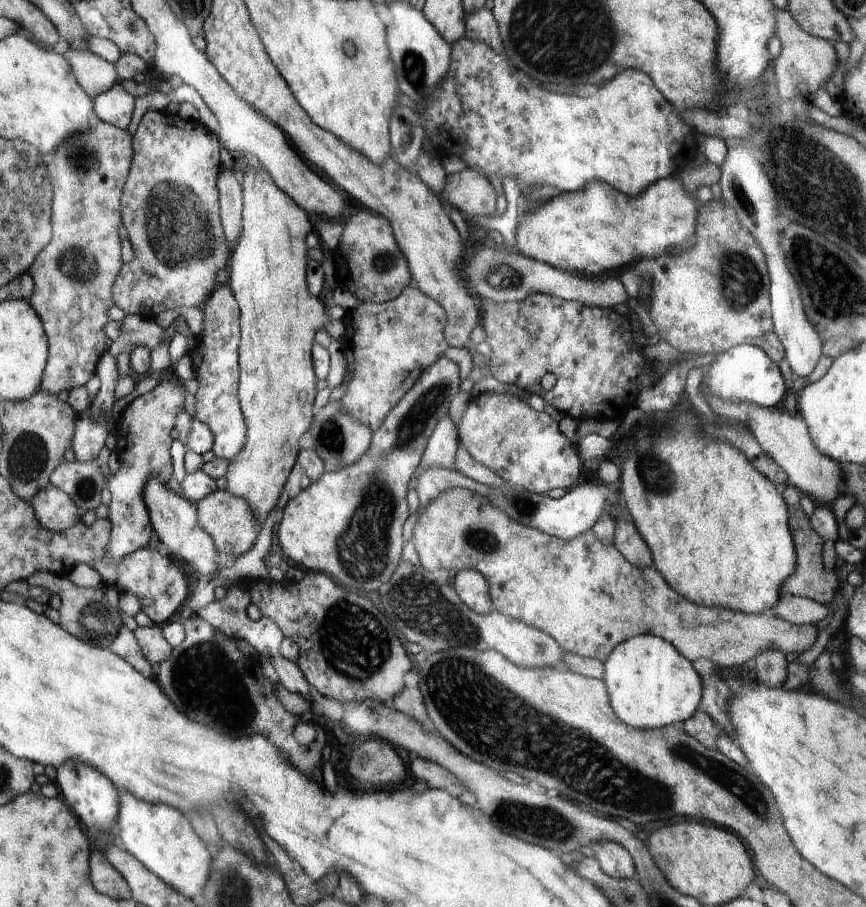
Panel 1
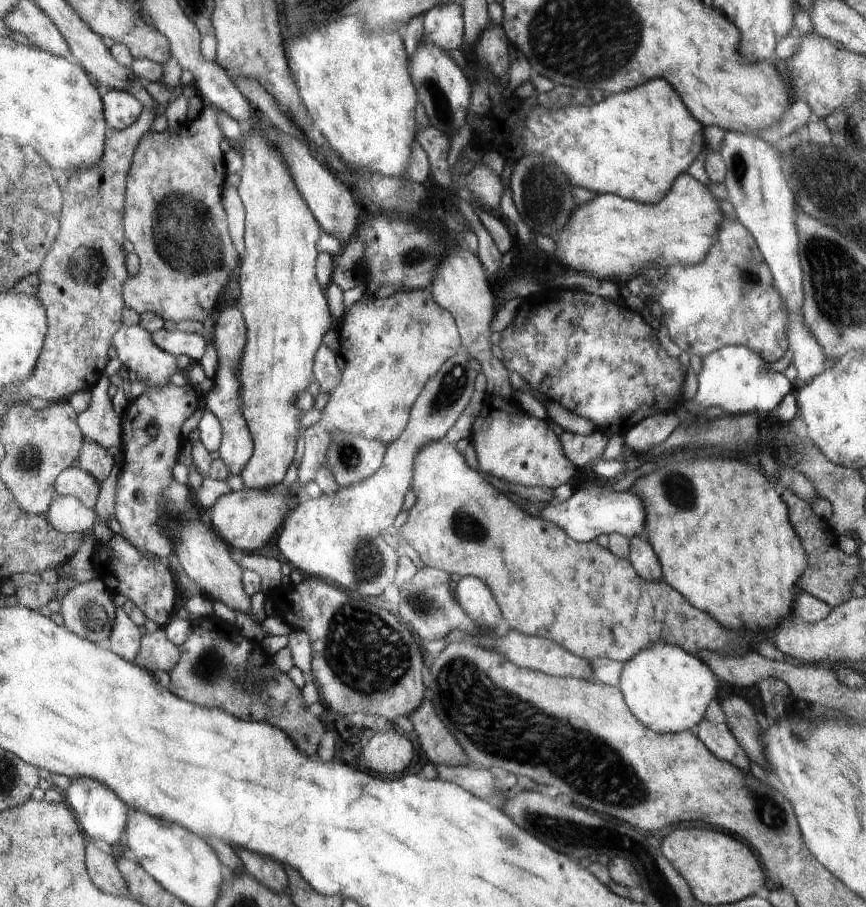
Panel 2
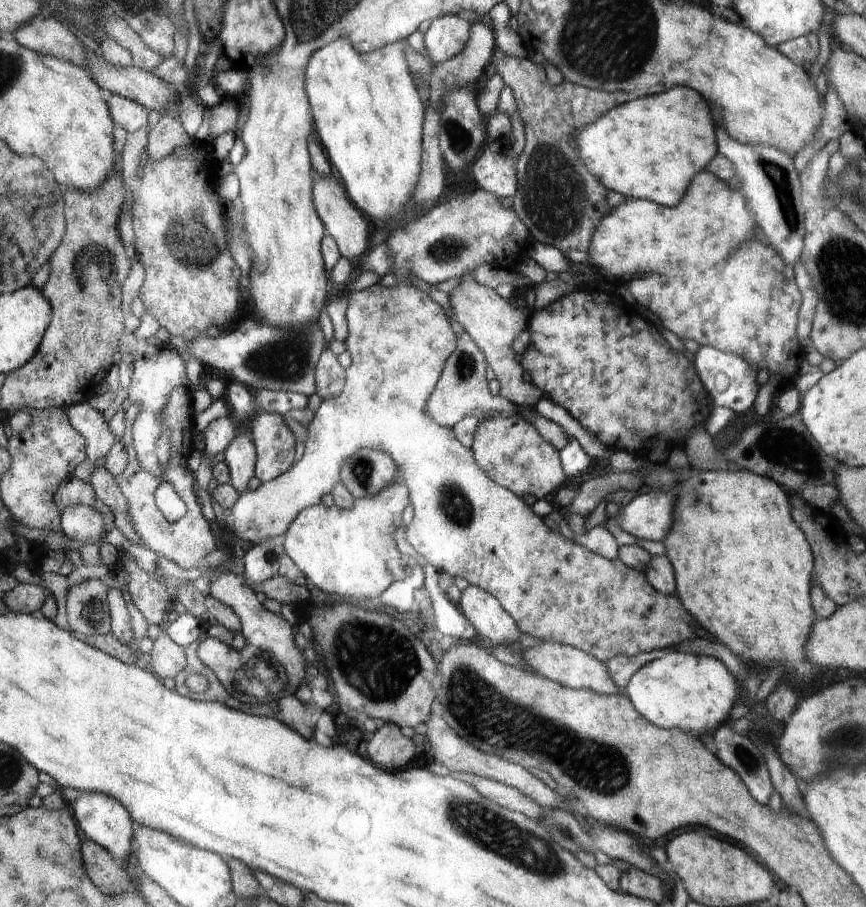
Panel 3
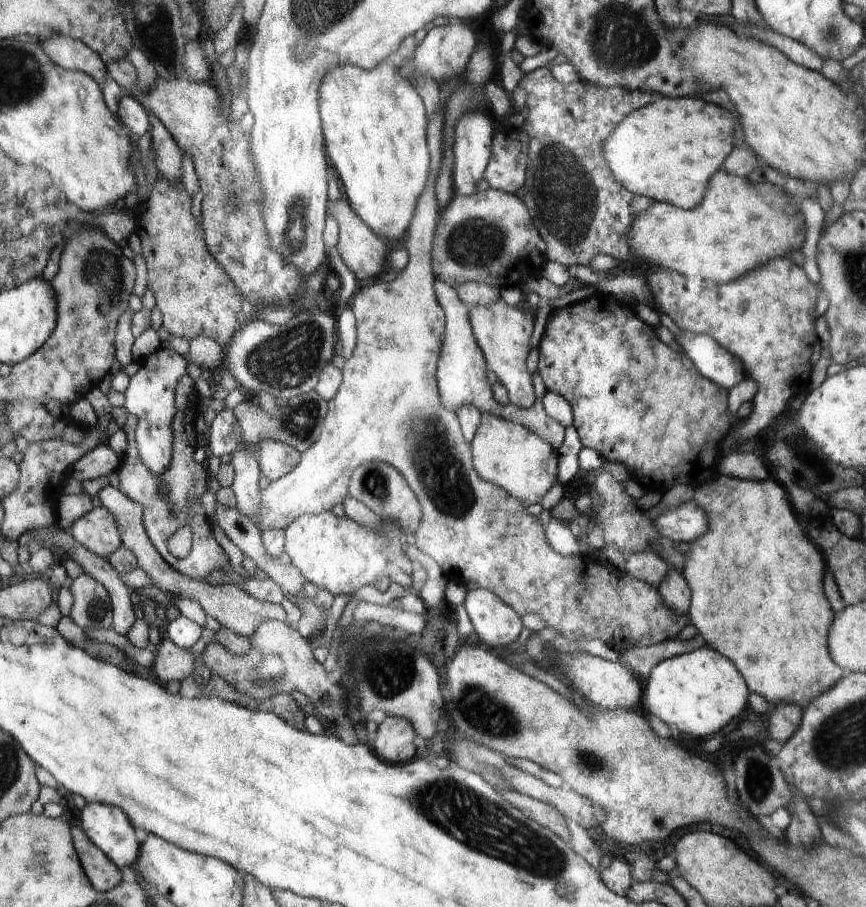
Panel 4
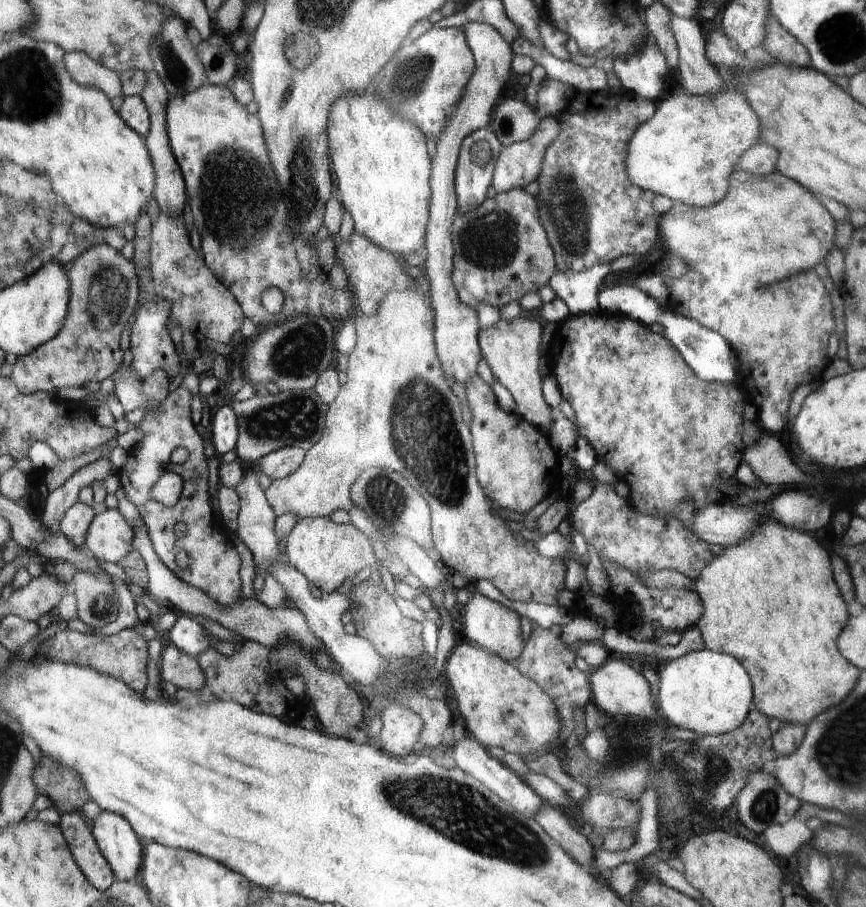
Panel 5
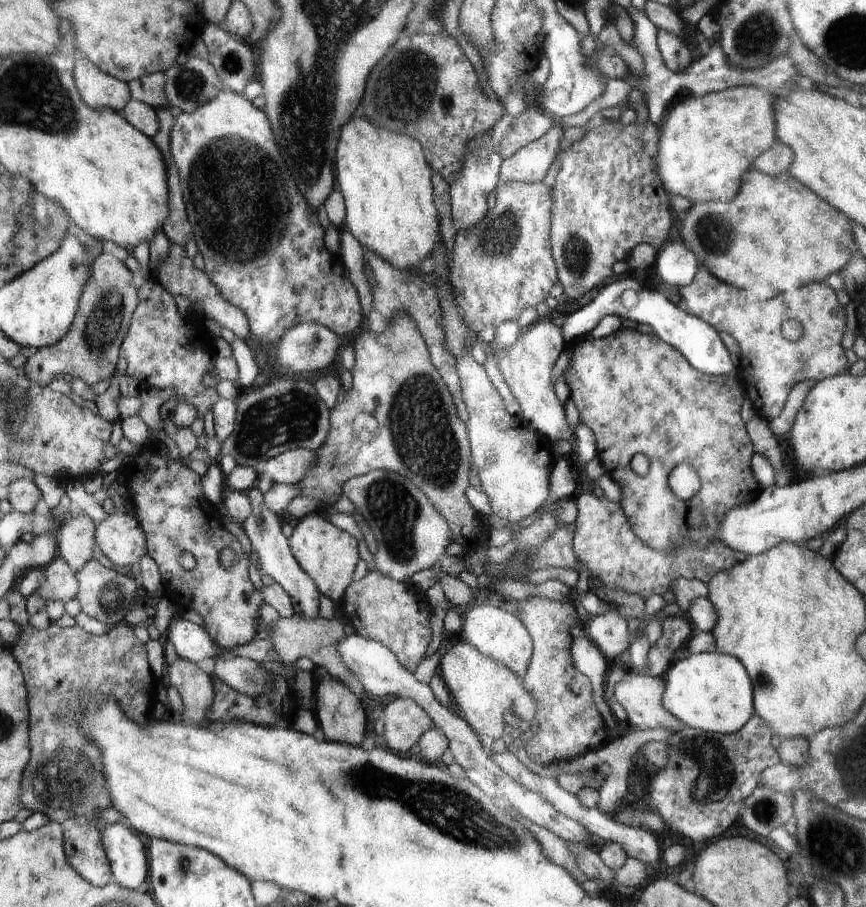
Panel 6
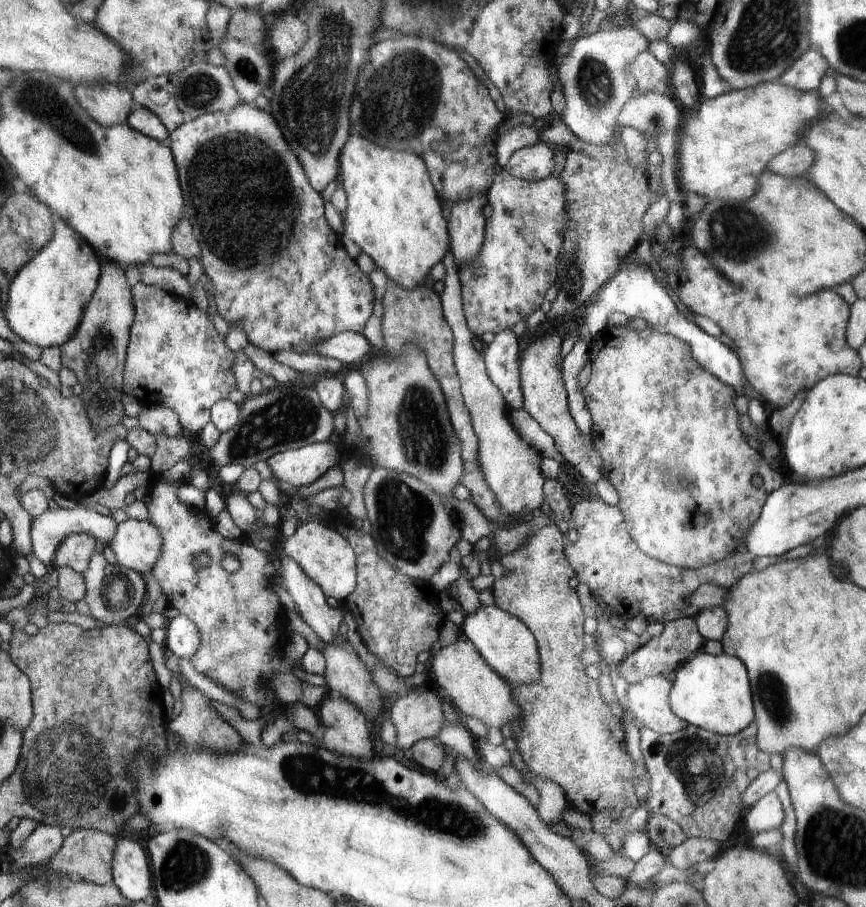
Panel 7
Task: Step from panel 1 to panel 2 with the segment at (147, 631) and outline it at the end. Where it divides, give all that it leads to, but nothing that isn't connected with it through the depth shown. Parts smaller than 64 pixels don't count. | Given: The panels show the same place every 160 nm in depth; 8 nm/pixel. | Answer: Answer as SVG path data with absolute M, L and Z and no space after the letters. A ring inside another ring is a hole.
M158 627L154 633L146 633L141 638L135 664L153 674L159 670L170 674L180 658L180 648L169 639L163 627Z

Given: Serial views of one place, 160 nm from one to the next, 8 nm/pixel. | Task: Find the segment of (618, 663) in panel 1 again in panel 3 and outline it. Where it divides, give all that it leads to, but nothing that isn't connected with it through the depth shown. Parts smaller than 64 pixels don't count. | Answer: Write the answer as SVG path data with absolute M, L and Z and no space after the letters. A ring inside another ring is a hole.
M680 651L667 652L662 658L657 658L645 664L625 686L624 692L635 709L648 721L662 728L678 728L688 733L714 732L724 725L730 717L730 709L737 702L738 680L728 672L721 660L709 656L696 656Z

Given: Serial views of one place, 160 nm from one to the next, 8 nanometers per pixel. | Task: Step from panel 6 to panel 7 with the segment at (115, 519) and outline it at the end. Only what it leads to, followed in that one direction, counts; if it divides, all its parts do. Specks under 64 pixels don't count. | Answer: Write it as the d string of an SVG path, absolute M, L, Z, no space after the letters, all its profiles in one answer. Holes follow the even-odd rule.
M128 518L117 524L116 534L108 546L114 551L118 565L144 576L162 556L162 532L148 520Z

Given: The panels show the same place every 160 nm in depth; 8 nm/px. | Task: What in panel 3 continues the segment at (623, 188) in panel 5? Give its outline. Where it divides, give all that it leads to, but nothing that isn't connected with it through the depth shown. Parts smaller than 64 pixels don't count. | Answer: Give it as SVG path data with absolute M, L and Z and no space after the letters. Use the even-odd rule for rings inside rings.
M503 55L500 60L494 61L497 73L503 78L505 86L509 86L514 93L517 110L520 112L525 127L526 144L517 160L517 191L512 208L526 225L530 236L538 243L553 246L561 253L568 252L568 250L588 252L597 226L612 208L606 203L608 190L599 182L599 178L589 171L579 155L575 133L591 125L609 110L624 104L624 102L634 100L634 96L627 92L609 93L586 88L566 80L558 85L552 85L546 78L545 66L533 64L528 59L523 60Z

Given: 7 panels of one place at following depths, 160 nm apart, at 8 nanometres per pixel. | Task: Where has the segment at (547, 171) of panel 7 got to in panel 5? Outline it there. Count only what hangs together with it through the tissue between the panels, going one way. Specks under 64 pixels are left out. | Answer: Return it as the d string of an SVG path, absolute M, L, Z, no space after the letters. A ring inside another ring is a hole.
M545 117L541 118L536 132L527 141L517 142L507 147L502 145L492 177L492 185L497 192L524 189L530 182L537 180L546 149L558 138L560 131L559 120L556 117Z

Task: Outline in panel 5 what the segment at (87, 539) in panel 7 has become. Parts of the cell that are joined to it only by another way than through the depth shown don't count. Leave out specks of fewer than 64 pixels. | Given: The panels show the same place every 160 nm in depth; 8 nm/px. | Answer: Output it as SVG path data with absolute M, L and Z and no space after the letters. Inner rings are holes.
M76 501L65 513L60 521L58 530L74 546L85 549L87 533L94 520L92 506Z

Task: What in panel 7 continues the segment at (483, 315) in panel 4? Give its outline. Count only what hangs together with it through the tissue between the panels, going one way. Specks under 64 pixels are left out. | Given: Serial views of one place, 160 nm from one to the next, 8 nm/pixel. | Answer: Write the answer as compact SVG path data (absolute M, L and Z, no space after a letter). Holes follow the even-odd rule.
M556 335L536 338L535 342L521 355L519 373L523 392L523 408L538 422L544 432L552 436L555 448L570 462L573 468L587 482L596 483L603 477L603 460L590 442L591 435L584 436L577 427L569 411L567 390L565 389L561 362L559 361L561 339Z

